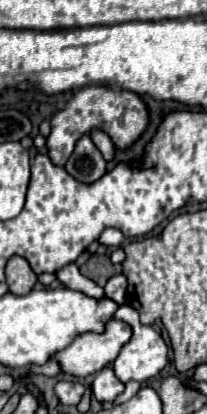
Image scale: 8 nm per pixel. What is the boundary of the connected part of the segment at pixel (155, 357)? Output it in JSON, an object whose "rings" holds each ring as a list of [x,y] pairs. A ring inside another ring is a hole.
{"rings":[[[120,305],[120,307],[116,309],[114,317],[120,319],[120,321],[126,321],[126,323],[132,327],[132,337],[130,337],[130,341],[120,349],[118,357],[114,359],[114,373],[116,373],[116,377],[118,377],[122,383],[128,383],[130,379],[144,383],[146,379],[158,375],[158,373],[166,367],[166,363],[168,363],[168,347],[166,347],[162,335],[160,335],[158,331],[154,331],[152,327],[142,325],[138,311],[136,311],[134,307],[130,307],[130,305]]]}

